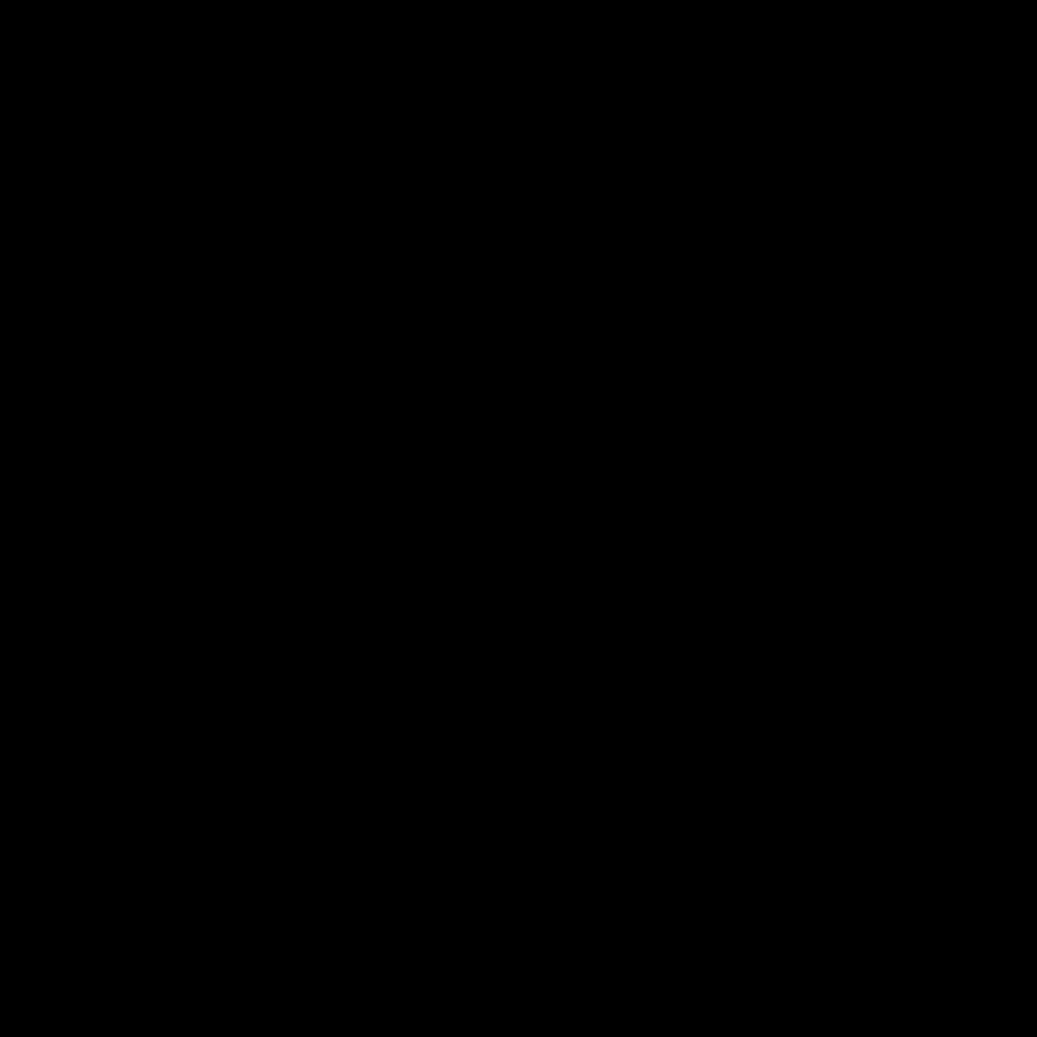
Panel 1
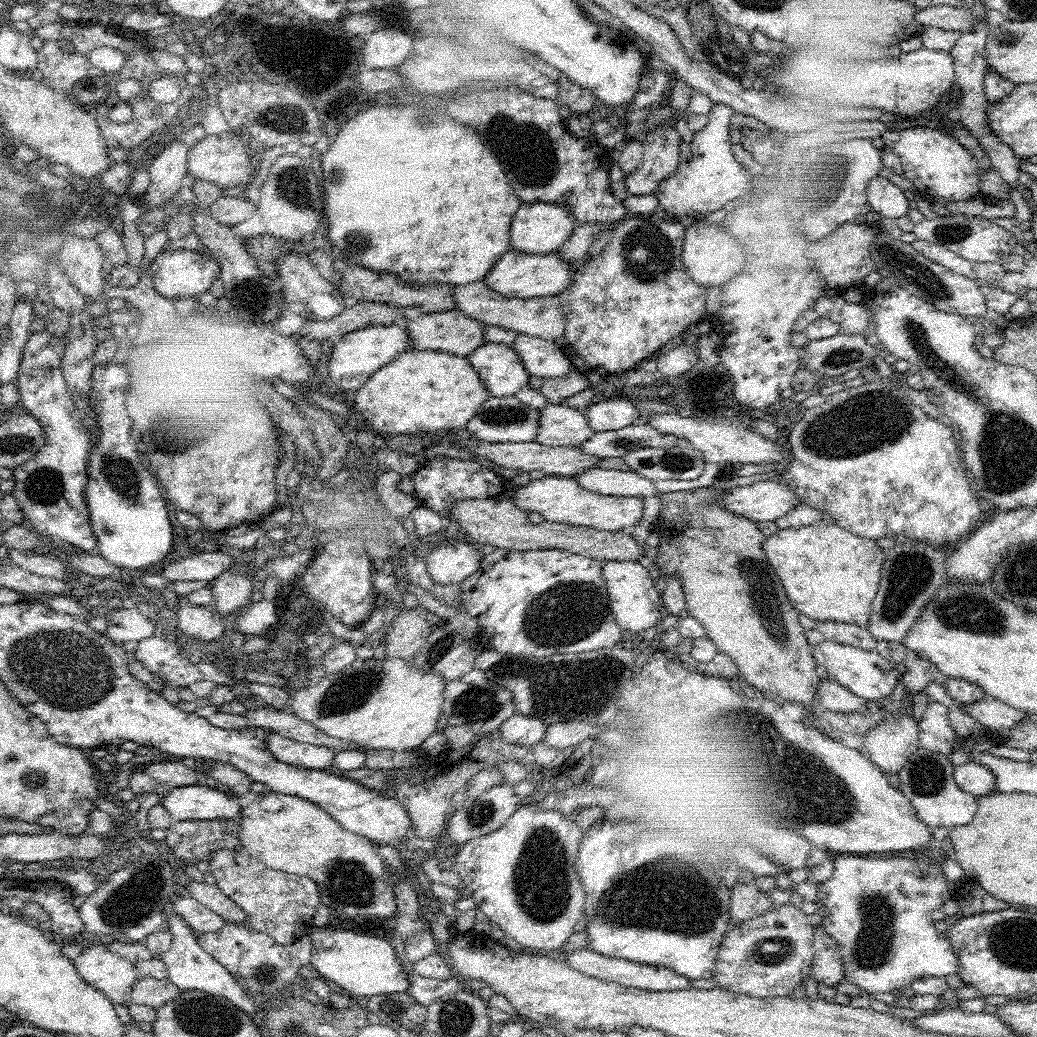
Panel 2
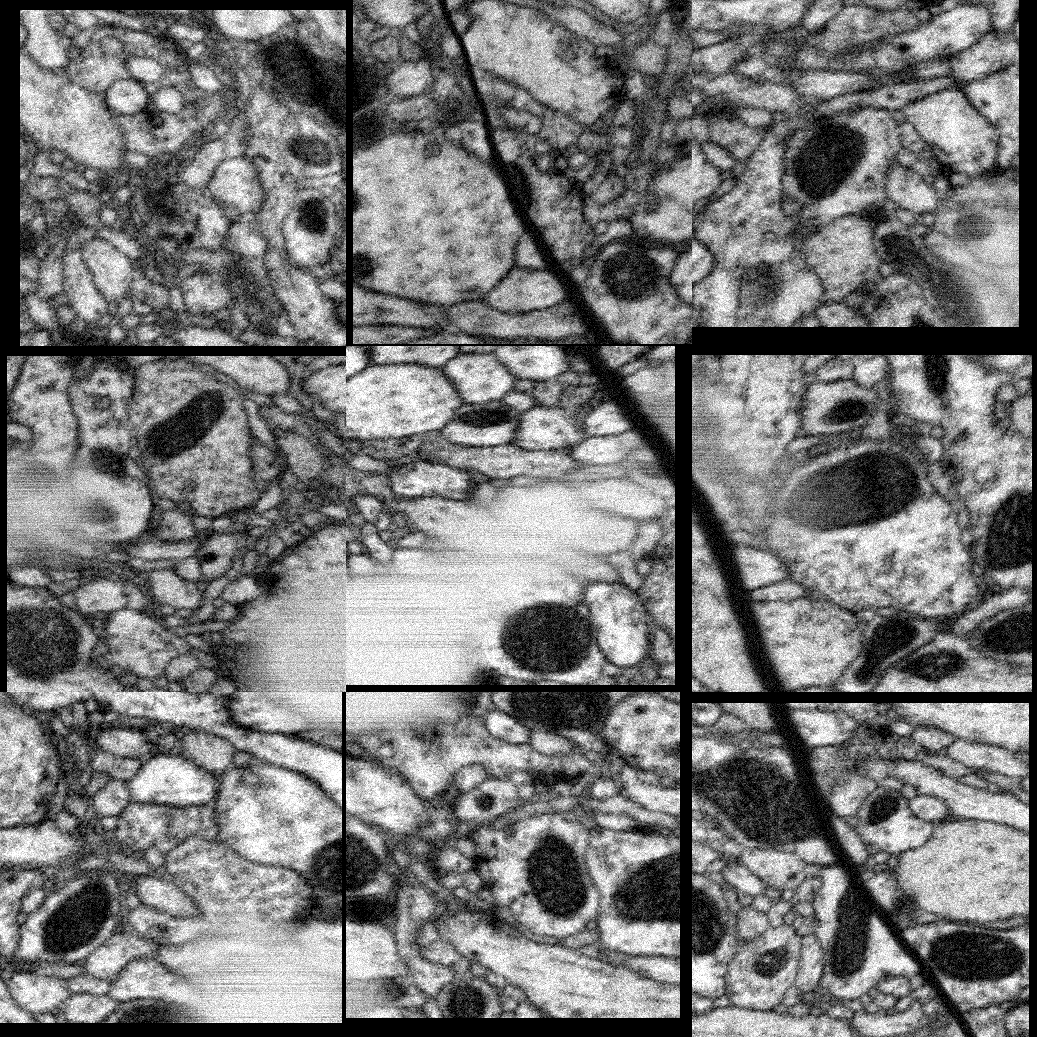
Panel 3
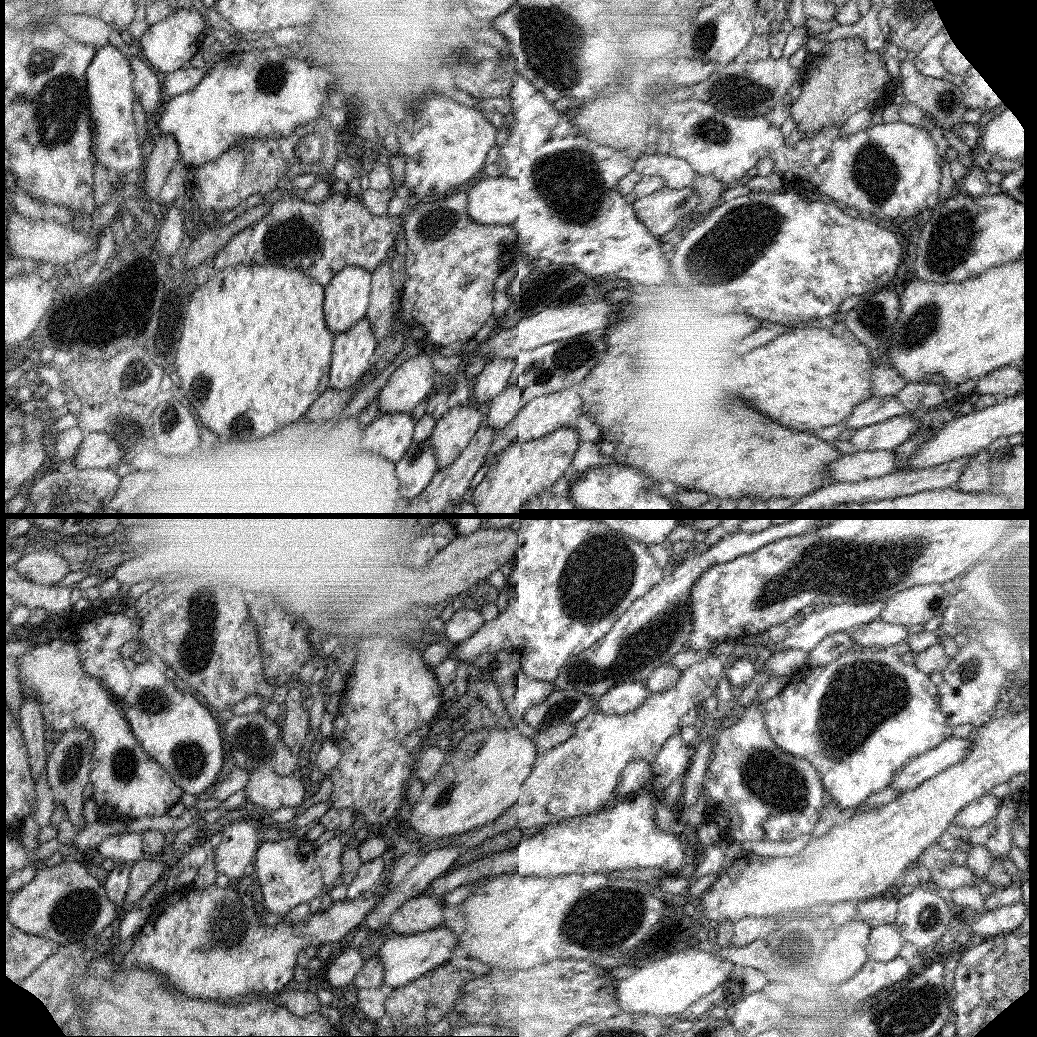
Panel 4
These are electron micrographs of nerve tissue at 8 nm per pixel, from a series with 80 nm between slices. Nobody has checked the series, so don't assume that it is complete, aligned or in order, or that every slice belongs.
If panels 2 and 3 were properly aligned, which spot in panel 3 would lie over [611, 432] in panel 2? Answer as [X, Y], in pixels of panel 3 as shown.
[624, 434]

